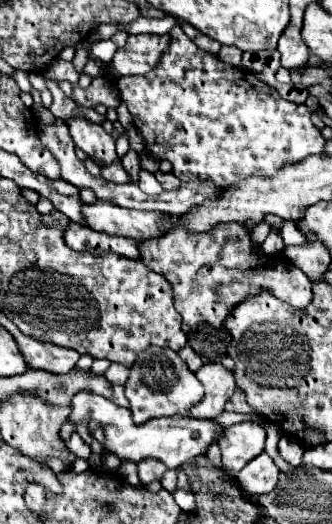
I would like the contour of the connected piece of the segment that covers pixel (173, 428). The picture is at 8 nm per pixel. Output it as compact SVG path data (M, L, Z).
M86 391L74 395L70 419L76 425L88 419L102 421L104 423L102 429L106 433L106 449L116 453L120 459L132 459L134 463L138 463L140 459L154 457L154 459L160 459L168 469L178 469L184 461L190 461L196 455L204 453L224 433L224 429L216 421L194 419L194 417L160 417L160 419L150 419L142 425L136 425L132 421L130 409L118 407L108 399L96 393L86 393Z

